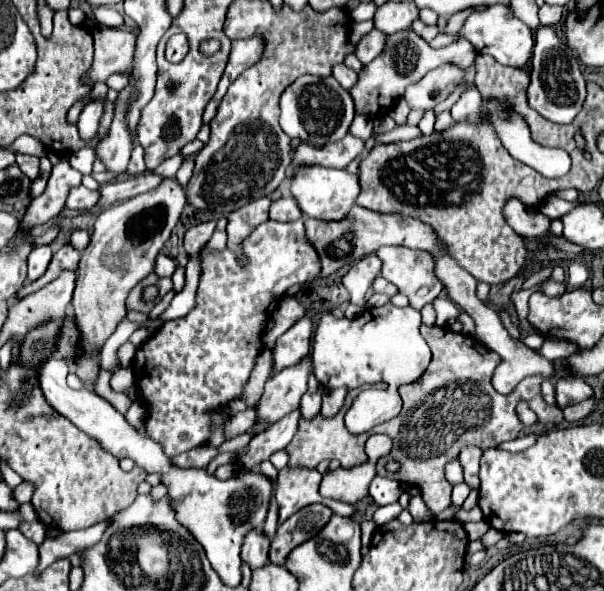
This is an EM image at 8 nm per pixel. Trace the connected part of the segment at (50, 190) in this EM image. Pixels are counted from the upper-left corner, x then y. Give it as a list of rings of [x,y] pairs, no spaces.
[[[60,159],[52,169],[52,177],[48,181],[46,191],[30,203],[20,229],[30,231],[30,227],[36,223],[54,221],[58,217],[58,213],[64,209],[70,189],[78,187],[80,179],[82,179],[82,173],[76,171],[74,167],[70,167],[70,163],[66,159]]]

